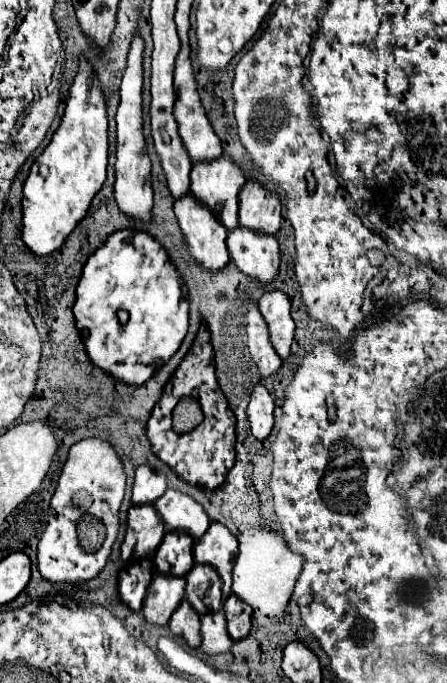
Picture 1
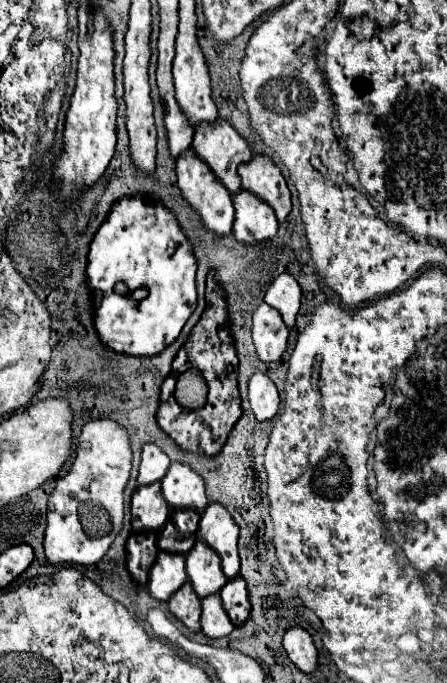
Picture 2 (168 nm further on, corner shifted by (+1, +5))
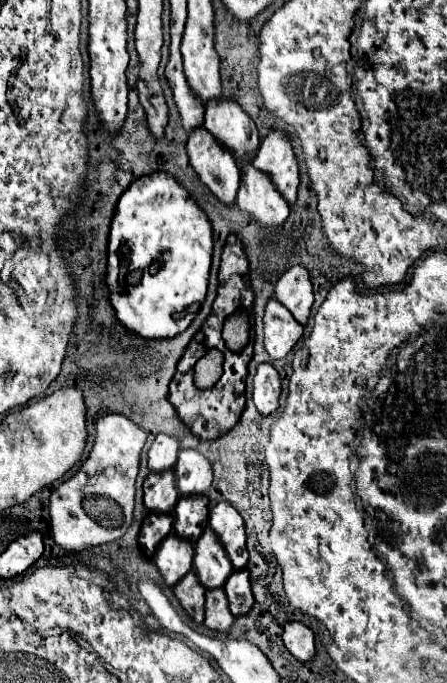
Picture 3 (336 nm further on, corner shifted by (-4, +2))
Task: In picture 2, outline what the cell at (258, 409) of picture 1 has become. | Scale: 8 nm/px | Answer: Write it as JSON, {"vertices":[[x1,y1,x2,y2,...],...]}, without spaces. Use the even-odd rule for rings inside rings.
{"vertices":[[258,372,250,378,248,398,250,398,250,406,252,406,258,422,264,422,264,420,270,420,276,416,280,398,278,398,278,390,276,390,274,382,266,374]]}

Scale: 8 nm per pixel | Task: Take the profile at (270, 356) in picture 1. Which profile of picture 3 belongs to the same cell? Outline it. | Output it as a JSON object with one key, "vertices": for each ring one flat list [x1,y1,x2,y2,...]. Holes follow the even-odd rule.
{"vertices":[[271,299,265,309,265,349,273,359,283,359,303,335,303,325,277,301]]}

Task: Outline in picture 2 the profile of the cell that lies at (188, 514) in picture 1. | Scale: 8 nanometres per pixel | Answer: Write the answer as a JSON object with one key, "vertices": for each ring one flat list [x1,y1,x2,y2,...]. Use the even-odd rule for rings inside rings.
{"vertices":[[174,462,160,484,162,496,174,510,194,510,202,514,208,506,202,478,186,464]]}

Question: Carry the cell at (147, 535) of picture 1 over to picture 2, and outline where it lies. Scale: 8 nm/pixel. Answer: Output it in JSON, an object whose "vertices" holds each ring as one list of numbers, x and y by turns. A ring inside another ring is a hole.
{"vertices":[[158,482,150,486,140,486,132,494,132,530,134,532,156,532,170,516,162,492,158,492]]}

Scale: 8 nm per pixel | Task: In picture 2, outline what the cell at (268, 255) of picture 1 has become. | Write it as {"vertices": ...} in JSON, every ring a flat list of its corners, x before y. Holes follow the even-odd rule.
{"vertices":[[238,192,234,198,234,210,236,210,236,220,232,228,232,236,246,246,260,244,262,240,268,240,276,234,278,230,278,220,274,218,274,212,256,198,250,192]]}

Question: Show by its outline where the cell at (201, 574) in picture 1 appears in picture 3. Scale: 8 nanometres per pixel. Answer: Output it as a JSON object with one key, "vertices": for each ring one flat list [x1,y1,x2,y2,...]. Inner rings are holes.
{"vertices":[[207,527,203,535,195,541,193,565,195,565,199,581,207,589,223,587,223,583,227,581,227,575,231,575,233,571,229,555,223,543,219,541,219,537,211,531,211,527]]}

